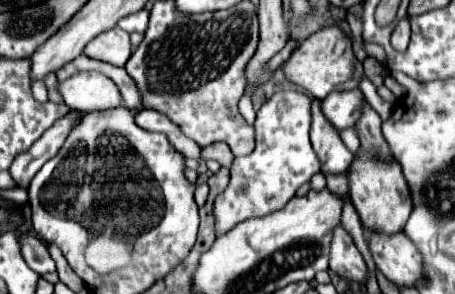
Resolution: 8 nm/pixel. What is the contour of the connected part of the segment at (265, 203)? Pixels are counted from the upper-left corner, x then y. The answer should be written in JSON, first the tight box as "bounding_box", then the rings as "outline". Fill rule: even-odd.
{"bounding_box":[215,92,321,234],"outline":[[[275,92],[257,112],[255,140],[257,146],[247,158],[235,158],[231,164],[231,180],[225,192],[215,198],[215,232],[227,234],[231,228],[253,216],[267,216],[281,210],[297,192],[297,188],[321,170],[309,142],[311,98],[301,92]]]}

